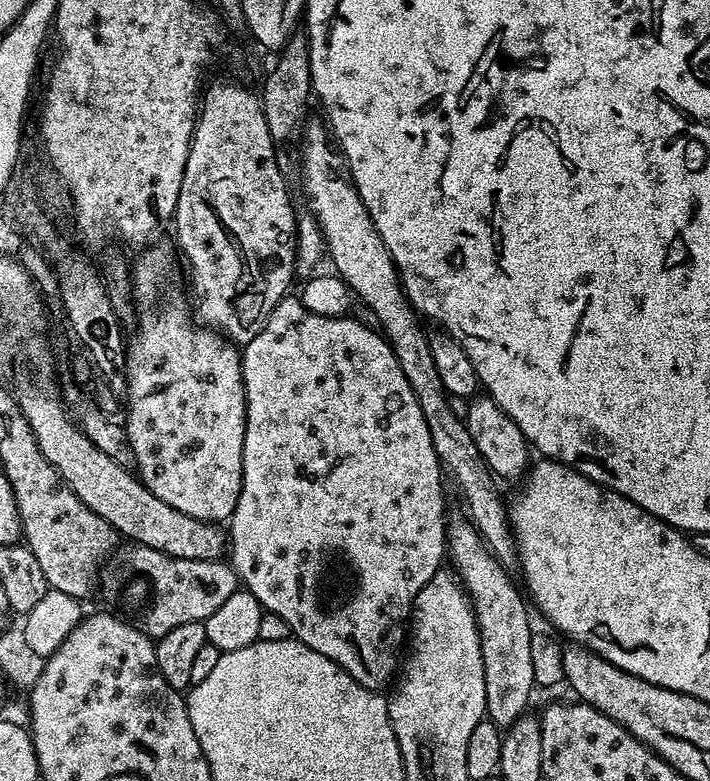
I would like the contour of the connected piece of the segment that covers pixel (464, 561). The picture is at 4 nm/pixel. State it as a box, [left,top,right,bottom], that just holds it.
[446,518,537,730]

